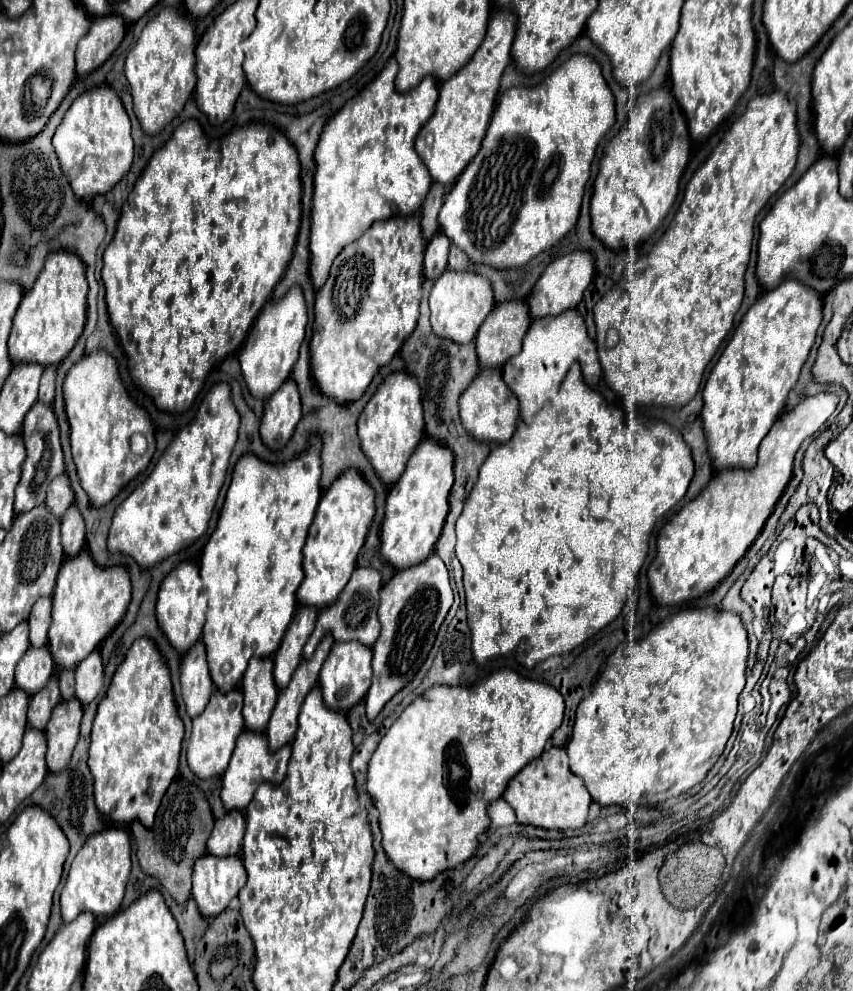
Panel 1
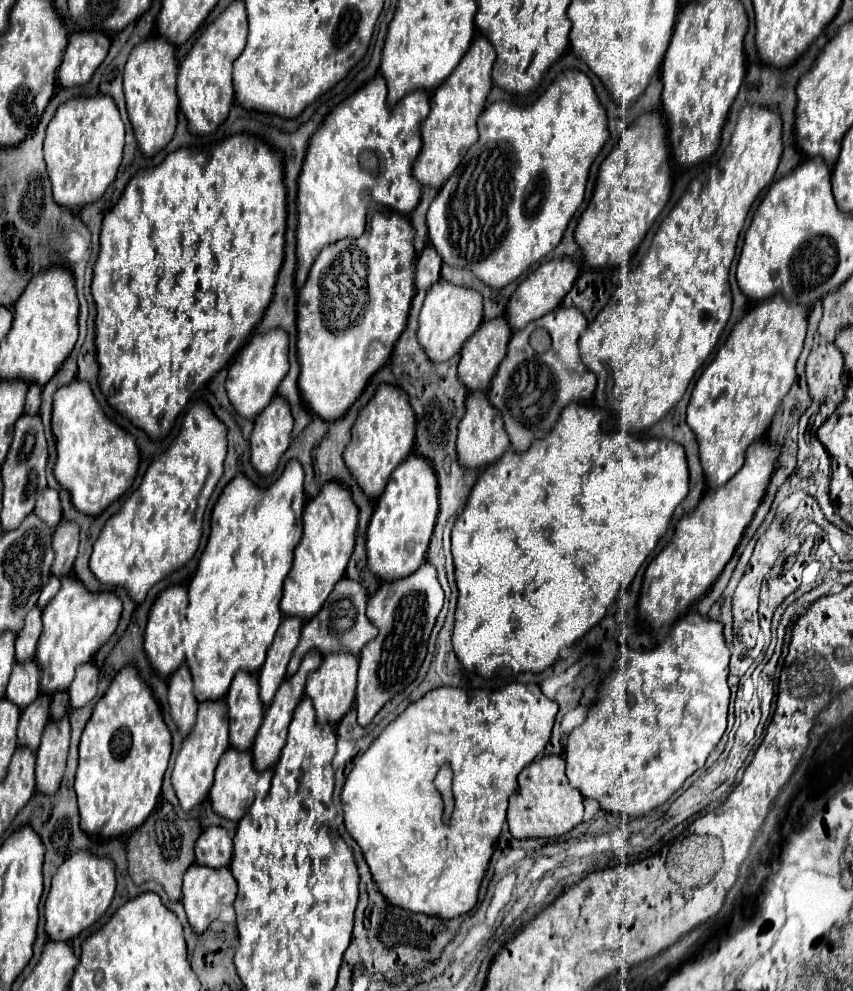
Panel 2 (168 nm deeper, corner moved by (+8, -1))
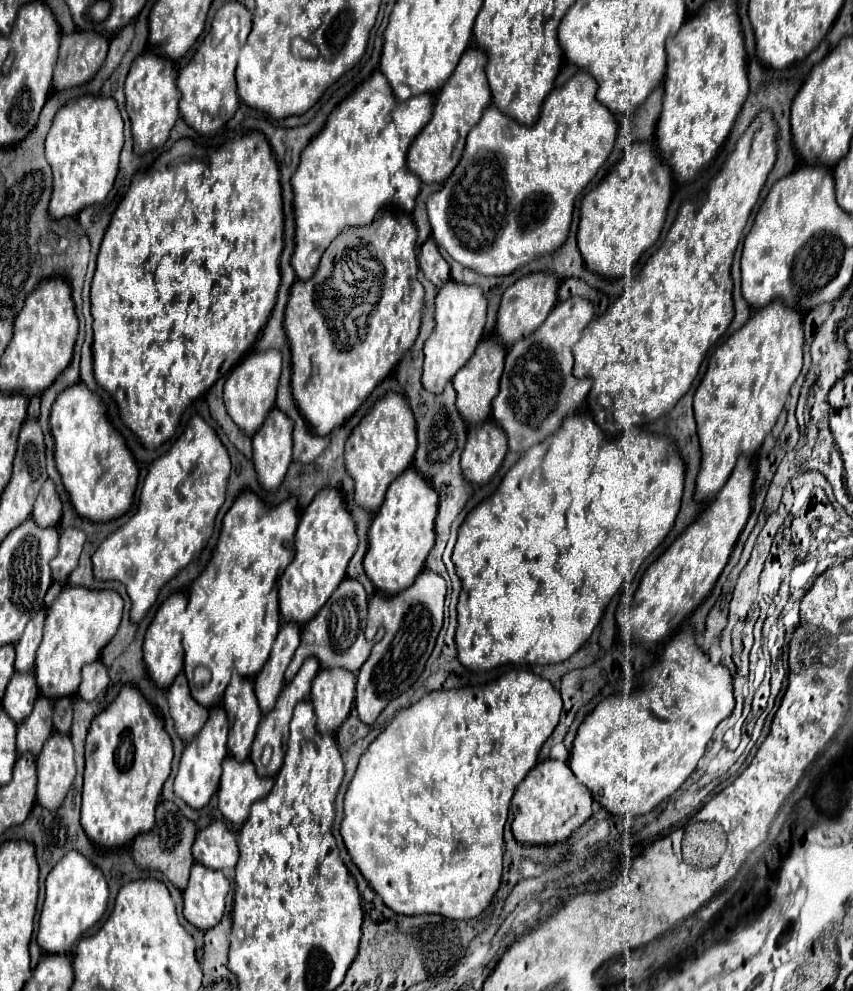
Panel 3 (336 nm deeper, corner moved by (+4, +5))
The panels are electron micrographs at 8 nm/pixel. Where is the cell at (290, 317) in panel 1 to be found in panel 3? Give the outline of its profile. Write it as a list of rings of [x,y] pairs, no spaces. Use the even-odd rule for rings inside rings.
[[[278,350],[250,352],[230,372],[230,376],[228,376],[226,384],[224,384],[224,404],[228,408],[230,418],[248,436],[256,434],[256,430],[262,426],[266,414],[274,408],[276,386],[280,382],[280,374],[282,374],[282,354]]]

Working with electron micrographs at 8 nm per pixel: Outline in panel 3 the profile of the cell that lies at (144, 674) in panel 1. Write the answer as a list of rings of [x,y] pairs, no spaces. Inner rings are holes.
[[[126,684],[116,700],[92,720],[86,738],[86,770],[82,788],[82,826],[94,844],[116,848],[130,842],[136,834],[150,830],[154,822],[156,804],[164,782],[170,776],[172,740],[164,730],[162,720],[154,714],[152,704],[140,694],[134,684]]]

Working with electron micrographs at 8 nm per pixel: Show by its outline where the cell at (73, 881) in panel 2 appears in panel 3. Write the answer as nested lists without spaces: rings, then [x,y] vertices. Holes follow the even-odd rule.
[[[78,850],[66,854],[46,878],[46,900],[40,914],[38,944],[46,952],[68,954],[78,942],[80,934],[94,926],[108,906],[108,884],[98,866],[84,858]]]

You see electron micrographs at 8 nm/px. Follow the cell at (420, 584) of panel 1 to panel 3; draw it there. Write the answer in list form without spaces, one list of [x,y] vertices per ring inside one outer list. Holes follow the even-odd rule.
[[[422,570],[412,586],[406,590],[384,596],[376,592],[368,606],[368,628],[366,634],[376,634],[378,626],[386,628],[386,634],[380,642],[374,644],[370,658],[358,670],[356,682],[356,712],[364,724],[372,724],[378,714],[400,694],[404,694],[422,674],[426,660],[434,650],[436,636],[442,628],[446,598],[446,582],[440,574]]]

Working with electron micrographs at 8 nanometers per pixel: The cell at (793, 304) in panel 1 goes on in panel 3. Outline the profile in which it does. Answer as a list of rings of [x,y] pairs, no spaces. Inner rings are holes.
[[[776,298],[762,310],[756,310],[738,332],[734,332],[720,348],[716,348],[708,362],[706,374],[694,394],[694,416],[698,424],[698,438],[702,450],[702,468],[696,480],[698,502],[708,502],[720,492],[720,488],[730,478],[730,472],[740,454],[758,452],[766,434],[776,424],[776,418],[780,416],[788,400],[790,388],[802,370],[802,346],[804,330],[800,314],[796,310],[790,310],[788,306],[784,306],[784,302]]]

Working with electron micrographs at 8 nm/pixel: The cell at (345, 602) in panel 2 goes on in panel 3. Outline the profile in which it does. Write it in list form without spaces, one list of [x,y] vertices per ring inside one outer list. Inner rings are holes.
[[[342,580],[340,586],[334,590],[334,594],[328,598],[328,602],[320,608],[320,612],[302,626],[302,642],[286,670],[286,682],[294,678],[294,674],[300,670],[302,662],[308,656],[314,656],[320,660],[322,668],[336,668],[342,666],[350,672],[358,672],[360,666],[368,660],[368,654],[372,650],[372,642],[364,638],[366,630],[366,608],[368,608],[368,598],[366,590],[360,582],[356,580]]]

